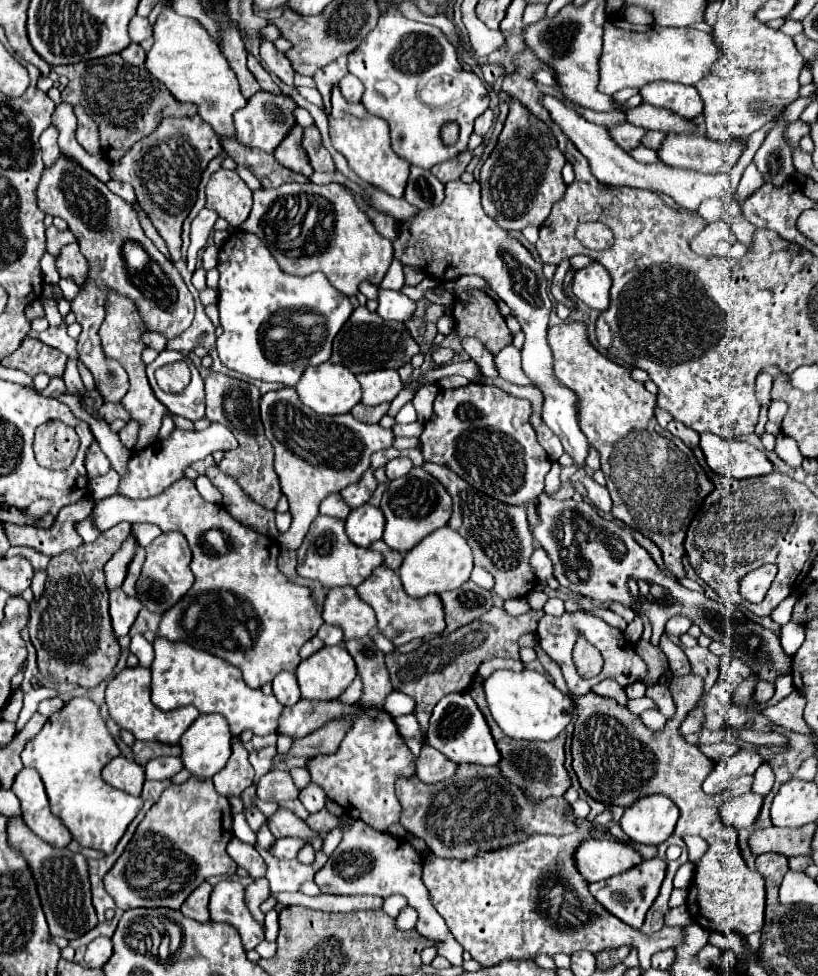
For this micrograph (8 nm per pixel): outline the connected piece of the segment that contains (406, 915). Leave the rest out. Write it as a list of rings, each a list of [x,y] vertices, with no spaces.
[[[406,906],[406,908],[400,912],[400,916],[396,918],[396,926],[398,926],[400,930],[410,930],[410,928],[416,926],[416,920],[418,920],[418,912],[414,912],[410,906]]]

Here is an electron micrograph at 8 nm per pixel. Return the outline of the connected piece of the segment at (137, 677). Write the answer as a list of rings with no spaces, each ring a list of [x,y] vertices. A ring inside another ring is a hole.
[[[136,666],[136,668],[124,668],[120,674],[116,674],[108,686],[106,686],[106,704],[110,718],[124,730],[132,732],[136,740],[148,740],[148,742],[162,742],[162,744],[178,744],[180,736],[188,730],[188,726],[200,716],[200,712],[194,706],[184,706],[172,712],[162,712],[150,702],[150,670]]]

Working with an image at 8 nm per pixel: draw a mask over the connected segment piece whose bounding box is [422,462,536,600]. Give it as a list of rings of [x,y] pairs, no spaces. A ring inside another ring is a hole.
[[[426,462],[426,464],[422,464],[422,468],[426,472],[430,472],[436,480],[440,480],[440,484],[452,496],[452,518],[450,518],[448,526],[464,536],[464,540],[472,548],[474,564],[486,568],[494,576],[494,580],[496,580],[494,592],[502,600],[526,596],[536,584],[534,570],[530,568],[530,554],[534,550],[534,538],[532,538],[532,532],[526,522],[526,506],[502,504],[502,502],[478,492],[476,488],[472,488],[466,480],[462,480],[460,476],[450,472],[450,468],[446,468],[446,466]]]

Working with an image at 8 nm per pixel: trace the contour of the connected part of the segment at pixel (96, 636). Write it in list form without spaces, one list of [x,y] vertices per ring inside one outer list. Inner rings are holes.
[[[120,522],[102,532],[92,544],[84,544],[74,552],[64,552],[50,558],[46,590],[40,602],[30,604],[30,640],[38,652],[38,670],[50,682],[74,682],[84,688],[98,686],[116,666],[120,656],[118,640],[110,626],[108,616],[108,590],[104,586],[104,564],[120,548],[130,524]],[[82,638],[88,640],[88,676],[86,664],[82,670]],[[84,678],[84,680],[82,680]]]

